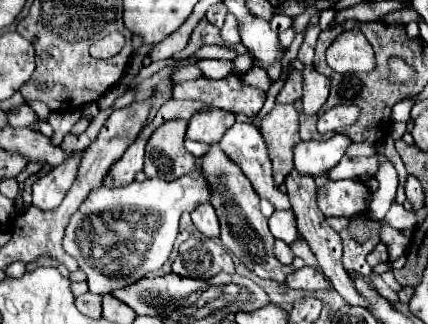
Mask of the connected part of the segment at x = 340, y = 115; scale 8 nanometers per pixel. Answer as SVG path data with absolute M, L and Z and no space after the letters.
M350 105L332 107L324 115L320 115L318 129L322 129L322 133L330 133L334 129L346 129L358 121L358 115L360 115L360 109L354 105L352 107Z

